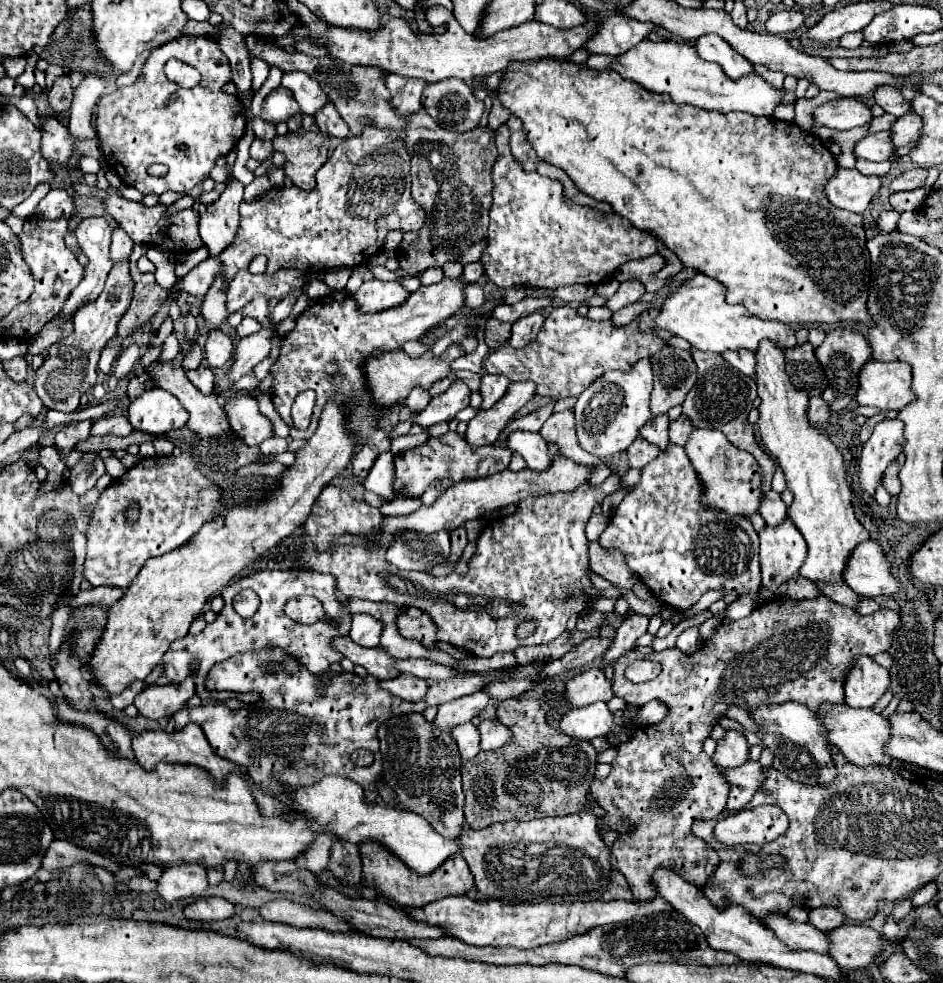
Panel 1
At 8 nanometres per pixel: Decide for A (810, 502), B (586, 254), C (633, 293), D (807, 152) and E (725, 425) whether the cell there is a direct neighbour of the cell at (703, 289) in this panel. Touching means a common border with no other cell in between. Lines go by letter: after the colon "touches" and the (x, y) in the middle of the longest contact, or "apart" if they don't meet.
A: touches (772, 343)
B: apart
C: apart
D: touches (740, 303)
E: touches (707, 350)

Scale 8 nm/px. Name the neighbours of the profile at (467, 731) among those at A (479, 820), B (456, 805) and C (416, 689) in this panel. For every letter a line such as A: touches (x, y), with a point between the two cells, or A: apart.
A: touches (472, 758)
B: touches (457, 746)
C: apart

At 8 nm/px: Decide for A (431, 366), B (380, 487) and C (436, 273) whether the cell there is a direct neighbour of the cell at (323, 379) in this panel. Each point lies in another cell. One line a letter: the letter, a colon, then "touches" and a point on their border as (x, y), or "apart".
A: touches (367, 379)
B: touches (373, 463)
C: touches (434, 282)

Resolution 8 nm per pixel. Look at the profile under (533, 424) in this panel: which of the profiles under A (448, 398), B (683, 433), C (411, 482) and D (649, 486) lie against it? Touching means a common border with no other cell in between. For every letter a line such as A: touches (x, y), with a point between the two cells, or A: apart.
A: apart
B: apart
C: touches (501, 446)
D: apart

